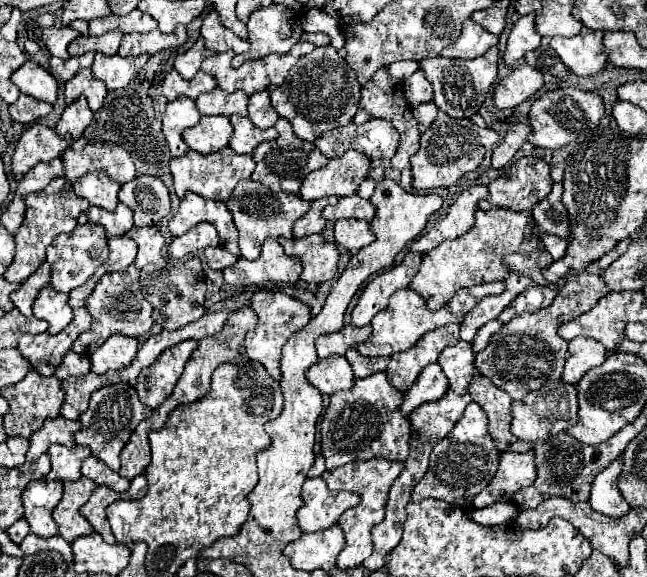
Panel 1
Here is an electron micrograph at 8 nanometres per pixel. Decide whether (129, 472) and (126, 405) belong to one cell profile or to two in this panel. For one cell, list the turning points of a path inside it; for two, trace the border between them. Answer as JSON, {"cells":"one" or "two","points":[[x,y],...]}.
{"cells":"two","points":[[118,471],[120,469],[120,454],[123,447],[127,445],[127,441],[131,438],[137,425],[141,421],[149,419]]}

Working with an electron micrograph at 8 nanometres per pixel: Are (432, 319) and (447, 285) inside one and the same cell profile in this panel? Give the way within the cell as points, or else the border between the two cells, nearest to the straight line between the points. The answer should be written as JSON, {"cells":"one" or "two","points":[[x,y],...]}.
{"cells":"two","points":[[421,297],[425,300],[426,306],[431,311],[437,311],[437,309],[444,307],[453,298],[453,295],[456,295],[458,290],[467,287]]}

